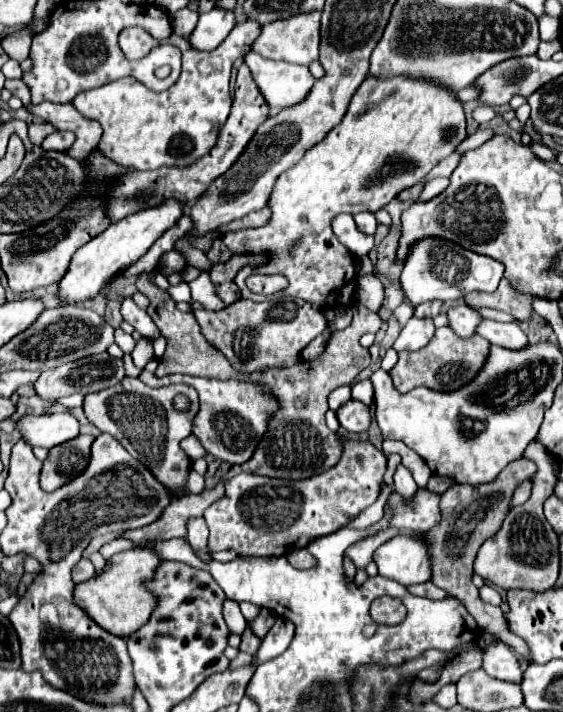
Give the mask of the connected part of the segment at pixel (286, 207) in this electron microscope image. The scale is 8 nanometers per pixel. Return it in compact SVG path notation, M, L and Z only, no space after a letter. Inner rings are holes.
M366 77L364 83L354 93L346 115L342 121L318 143L314 145L300 163L282 173L278 179L268 207L272 209L272 219L258 229L246 231L230 231L222 237L232 251L254 251L254 253L270 253L272 261L260 269L244 267L236 275L236 285L244 299L258 301L258 295L250 293L246 287L248 275L254 273L280 273L288 279L289 286L284 291L286 298L302 297L316 307L332 307L340 299L342 303L352 303L354 287L356 287L356 271L354 259L350 251L340 245L340 241L332 233L332 219L338 213L360 213L360 211L378 211L388 205L400 191L424 183L426 175L436 167L444 157L456 151L456 147L466 139L466 117L462 103L456 95L442 87L436 81L424 77Z

